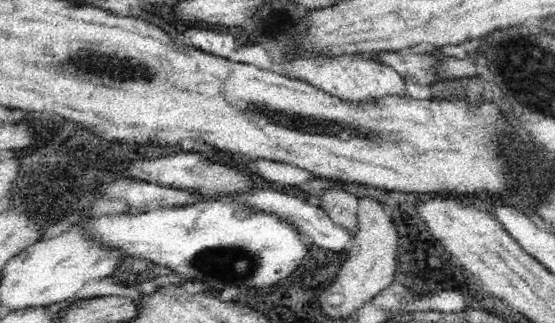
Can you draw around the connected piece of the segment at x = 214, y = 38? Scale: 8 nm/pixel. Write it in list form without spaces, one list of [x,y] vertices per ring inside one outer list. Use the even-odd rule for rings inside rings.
[[[194,26],[187,27],[182,32],[182,40],[184,46],[196,47],[210,54],[221,55],[222,58],[229,58],[237,49],[238,43],[232,34]]]

